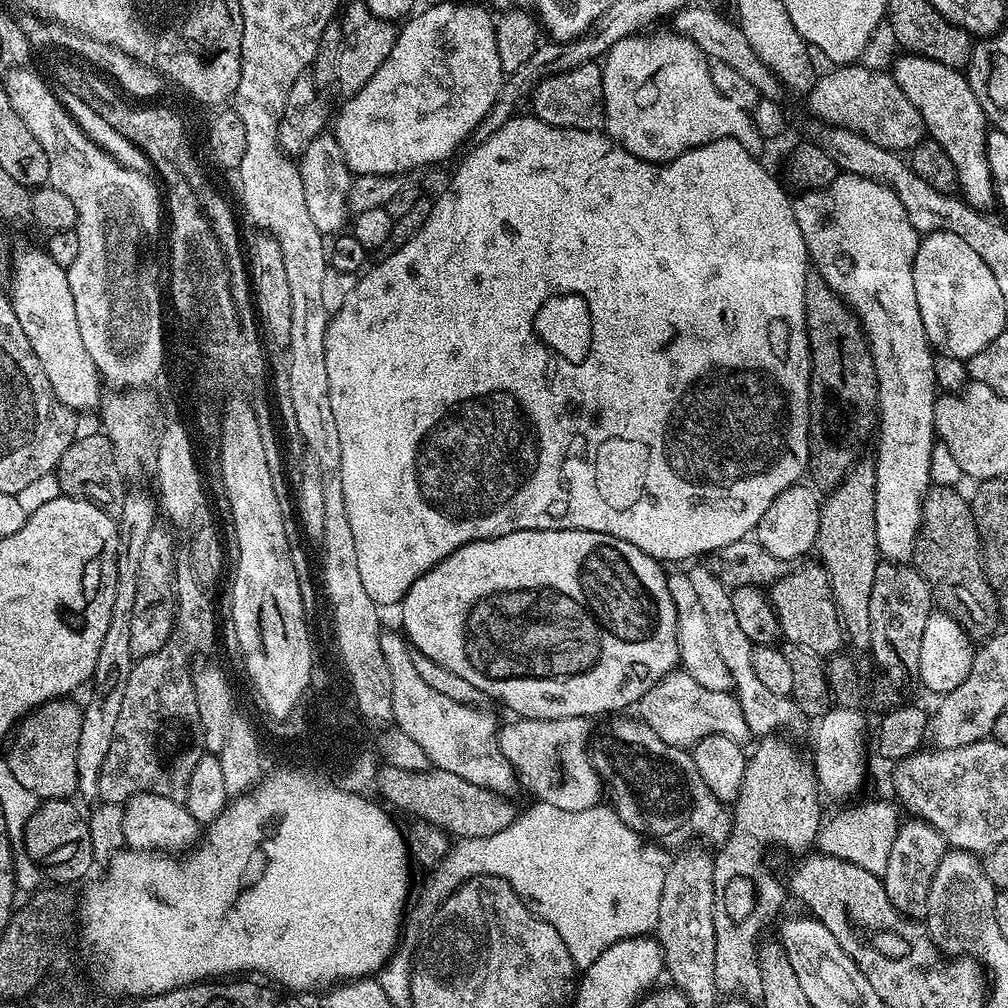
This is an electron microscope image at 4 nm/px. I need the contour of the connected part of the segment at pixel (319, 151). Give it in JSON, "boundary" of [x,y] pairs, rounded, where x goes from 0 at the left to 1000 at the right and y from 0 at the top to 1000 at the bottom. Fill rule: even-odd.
{"boundary":[[[322,129],[311,137],[304,149],[298,152],[296,166],[300,177],[300,192],[304,192],[304,208],[308,208],[312,224],[315,224],[322,236],[340,231],[347,218],[345,193],[351,172],[345,168],[339,145],[335,145],[332,134]]]}

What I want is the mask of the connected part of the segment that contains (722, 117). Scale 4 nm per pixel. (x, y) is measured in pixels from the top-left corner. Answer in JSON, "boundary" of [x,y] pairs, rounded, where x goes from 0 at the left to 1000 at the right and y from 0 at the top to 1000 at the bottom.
{"boundary":[[[670,31],[655,32],[652,36],[630,34],[617,38],[597,60],[599,73],[599,122],[602,134],[625,153],[647,163],[661,163],[681,149],[703,143],[717,135],[729,135],[739,140],[745,155],[753,156],[760,144],[743,108],[728,105],[724,97],[716,97],[706,80],[703,57],[685,38]]]}

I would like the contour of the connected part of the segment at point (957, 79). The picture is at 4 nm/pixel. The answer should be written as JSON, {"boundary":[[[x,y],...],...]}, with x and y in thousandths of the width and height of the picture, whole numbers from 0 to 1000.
{"boundary":[[[893,54],[883,72],[914,113],[920,134],[929,139],[931,145],[938,149],[942,161],[946,161],[952,182],[950,190],[957,201],[971,208],[985,205],[988,202],[986,181],[978,162],[978,137],[982,124],[976,117],[970,97],[966,97],[959,74],[951,67],[935,65],[935,62],[904,54]]]}

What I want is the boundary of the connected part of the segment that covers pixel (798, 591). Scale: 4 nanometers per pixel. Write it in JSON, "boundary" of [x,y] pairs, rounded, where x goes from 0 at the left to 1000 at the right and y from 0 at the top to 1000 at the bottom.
{"boundary":[[[795,559],[795,563],[787,563],[776,574],[764,583],[764,594],[770,611],[774,615],[777,634],[784,639],[800,641],[814,653],[825,653],[836,639],[839,639],[837,620],[833,617],[833,607],[825,593],[823,577],[813,559]]]}

